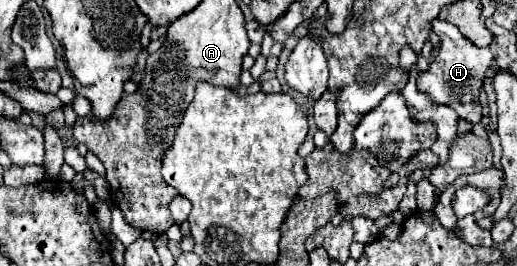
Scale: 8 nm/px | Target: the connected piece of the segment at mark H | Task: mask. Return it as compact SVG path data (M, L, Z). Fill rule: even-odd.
M433 20L433 32L441 36L441 50L429 70L419 74L417 88L419 92L427 94L435 104L451 106L463 120L467 120L469 124L477 124L481 120L481 104L477 98L479 90L483 88L485 72L491 66L493 54L489 48L477 48L467 38L461 38L461 32L449 22Z

